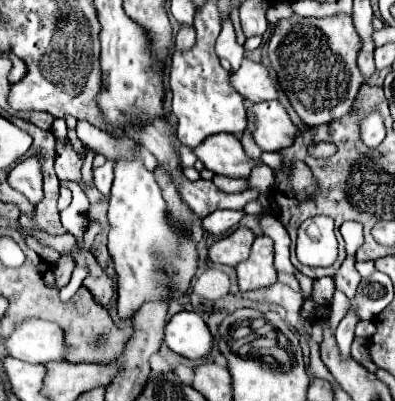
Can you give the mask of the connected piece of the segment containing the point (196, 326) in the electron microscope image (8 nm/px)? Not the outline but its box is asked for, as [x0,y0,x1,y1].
[165,311,213,359]

